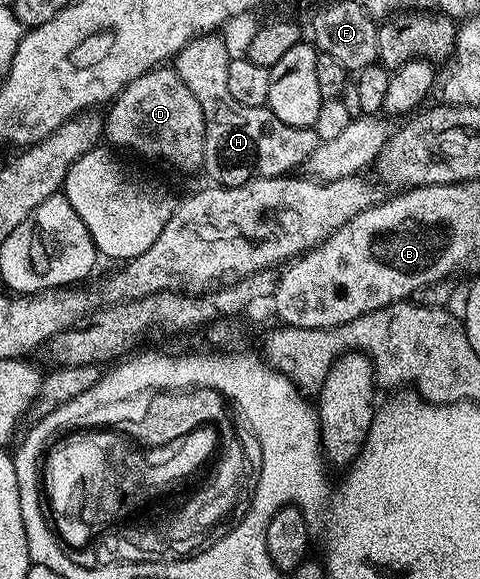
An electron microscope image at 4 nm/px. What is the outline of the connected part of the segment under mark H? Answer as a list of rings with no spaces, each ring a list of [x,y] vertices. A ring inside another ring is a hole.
[[[203,33],[189,40],[174,55],[174,70],[178,78],[184,82],[186,89],[194,93],[198,105],[202,105],[202,117],[206,121],[206,145],[204,146],[203,174],[209,175],[213,184],[222,187],[241,187],[252,179],[277,179],[287,176],[287,171],[303,168],[305,161],[314,153],[321,143],[316,136],[315,127],[295,127],[286,121],[277,120],[271,109],[262,107],[247,107],[234,97],[230,97],[230,88],[226,82],[226,73],[230,62],[228,47],[219,33]]]

